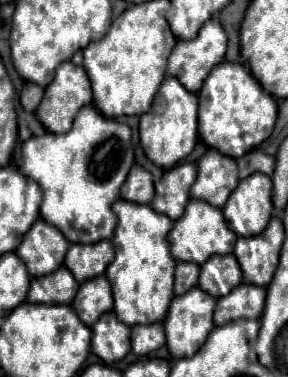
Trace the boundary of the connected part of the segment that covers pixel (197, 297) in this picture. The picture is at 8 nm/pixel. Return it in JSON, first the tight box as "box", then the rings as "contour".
{"box":[165,286,215,360],"contour":[[[197,286],[191,288],[187,294],[173,298],[165,318],[167,348],[171,358],[175,360],[191,358],[199,350],[199,346],[203,346],[203,342],[207,340],[207,334],[213,330],[213,310],[215,310],[215,298]]]}

